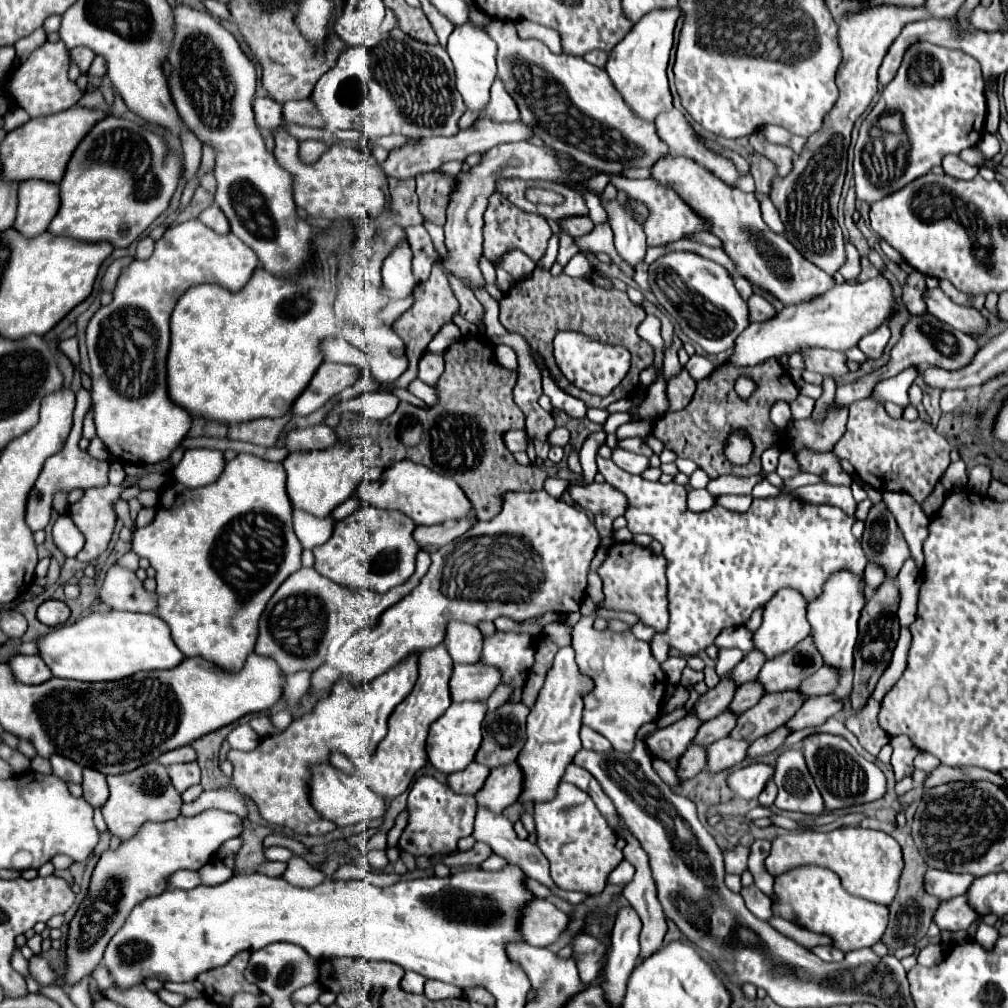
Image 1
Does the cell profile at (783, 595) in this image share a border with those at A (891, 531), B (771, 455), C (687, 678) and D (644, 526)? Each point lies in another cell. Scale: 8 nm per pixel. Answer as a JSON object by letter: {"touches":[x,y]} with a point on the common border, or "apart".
{"A":"apart","B":"apart","C":"apart","D":{"touches":[791,587]}}

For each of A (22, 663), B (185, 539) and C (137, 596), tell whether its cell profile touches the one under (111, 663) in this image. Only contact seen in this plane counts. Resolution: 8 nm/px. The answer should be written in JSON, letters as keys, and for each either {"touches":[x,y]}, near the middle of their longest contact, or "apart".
{"A":{"touches":[47,664]},"B":{"touches":[170,634]},"C":{"touches":[129,610]}}

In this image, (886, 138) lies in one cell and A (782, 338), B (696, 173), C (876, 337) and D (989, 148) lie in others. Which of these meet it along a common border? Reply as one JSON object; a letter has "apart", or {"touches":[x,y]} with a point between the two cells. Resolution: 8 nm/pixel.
{"A":"apart","B":"apart","C":"apart","D":{"touches":[980,139]}}

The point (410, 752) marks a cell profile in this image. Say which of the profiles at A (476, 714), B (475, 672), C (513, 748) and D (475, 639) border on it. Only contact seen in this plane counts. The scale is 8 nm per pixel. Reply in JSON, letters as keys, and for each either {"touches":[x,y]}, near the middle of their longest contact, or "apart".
{"A":{"touches":[429,730]},"B":{"touches":[449,683]},"C":"apart","D":{"touches":[449,652]}}

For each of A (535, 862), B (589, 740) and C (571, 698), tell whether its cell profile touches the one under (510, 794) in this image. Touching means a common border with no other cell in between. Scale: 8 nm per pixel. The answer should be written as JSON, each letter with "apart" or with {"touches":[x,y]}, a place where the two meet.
{"A":{"touches":[489,809]},"B":"apart","C":{"touches":[523,778]}}

